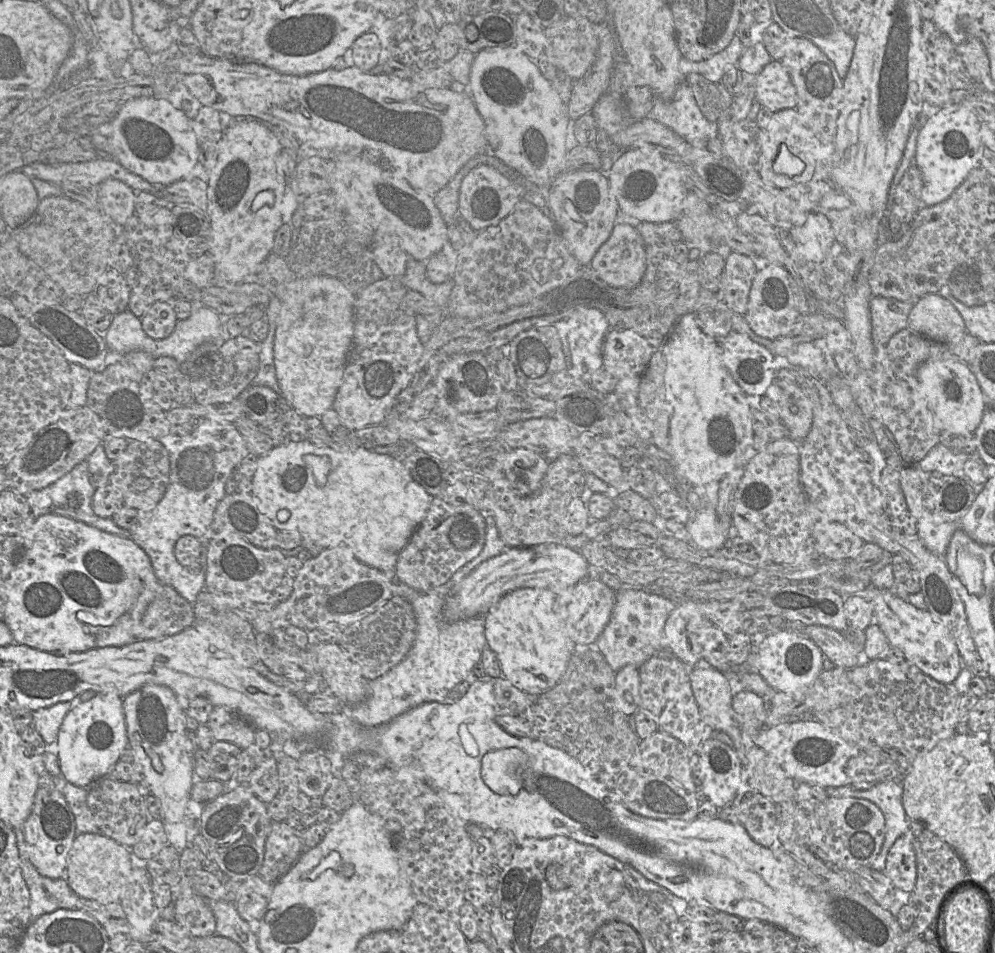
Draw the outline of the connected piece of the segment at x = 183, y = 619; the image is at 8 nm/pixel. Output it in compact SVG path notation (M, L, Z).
M162 585L134 628L136 641L157 640L176 635L193 626L193 604L174 588Z

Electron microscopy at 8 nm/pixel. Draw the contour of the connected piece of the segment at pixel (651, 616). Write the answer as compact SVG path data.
M623 584L620 590L615 591L611 618L595 642L595 647L615 672L629 664L640 667L654 655L674 656L665 645L664 626L676 603L643 589Z

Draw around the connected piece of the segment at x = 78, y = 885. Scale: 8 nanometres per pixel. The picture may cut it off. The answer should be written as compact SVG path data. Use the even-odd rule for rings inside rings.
M78 834L67 857L65 880L82 899L101 904L119 903L132 873L131 848L103 834Z

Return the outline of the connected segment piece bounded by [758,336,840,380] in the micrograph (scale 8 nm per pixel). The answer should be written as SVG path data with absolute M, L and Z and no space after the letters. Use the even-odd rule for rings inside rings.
M758 336L758 343L765 346L774 355L785 357L791 364L813 373L820 380L840 375L823 338L811 342L794 343L793 341L781 341L781 339L764 339Z

